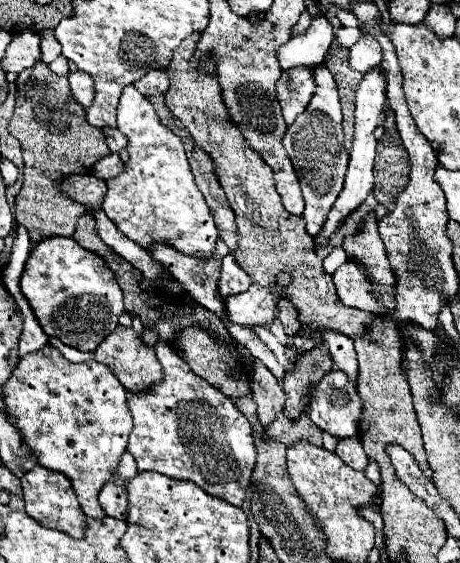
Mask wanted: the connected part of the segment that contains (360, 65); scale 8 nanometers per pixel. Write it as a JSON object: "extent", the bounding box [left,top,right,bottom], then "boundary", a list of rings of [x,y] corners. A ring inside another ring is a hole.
{"extent":[349,37,381,73],"boundary":[[[361,37],[349,49],[349,65],[359,73],[369,73],[381,63],[381,47],[377,41],[369,41],[369,37]]]}

